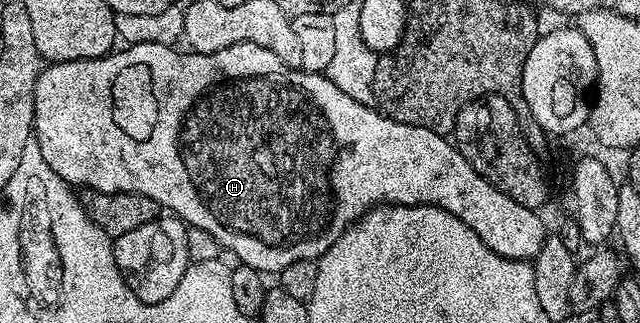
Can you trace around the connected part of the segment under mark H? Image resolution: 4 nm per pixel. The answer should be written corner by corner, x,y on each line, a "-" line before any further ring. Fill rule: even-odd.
132,44
123,47
123,52
119,50
111,51
108,56
101,56
99,60
77,60
76,62
60,62
59,64
50,64
43,67
38,74
38,81
34,87
34,131
32,133
33,139
38,141
40,146
40,154
44,154
44,162
48,162
48,166
52,166
52,170
56,170
56,174
60,174
60,178
66,181
71,186
77,186
79,189
89,190
91,192
135,192
136,194
148,194
148,198
156,198
159,209
165,210
167,213
173,214
182,221
183,224
192,227
199,227
205,233
210,234
212,238
218,243
219,249
231,252
235,256
235,261
244,263
250,268
255,268
260,273
274,274
281,273
282,269
292,266
292,262
297,260
312,260
317,261
318,257
322,256
327,250
334,245
336,238
340,238
345,234
346,229
354,224
364,213
369,212
371,208
379,204
431,204
437,208
443,208
451,212
456,218
460,218
460,222
464,222
472,230
476,230
476,234
484,242
484,246
488,246
492,250
496,250
496,254
500,254
504,258
512,258
513,260
525,260
527,262
533,261
534,255
542,248
548,235
548,228
542,225
542,220
538,217
539,213
532,208
525,208
520,206
520,202
516,202
512,198
508,198
508,194
504,194
500,190
496,190
484,177
482,177
477,170
468,162
468,158
464,158
464,154
460,154
453,143
443,133
433,132
424,126
412,126
404,122
396,122
391,116
383,114
377,107
370,104
361,104
356,102
356,98
348,98
348,94
344,94
344,90
340,90
340,86
333,84
329,78
320,72
304,72
301,68
289,68
284,62
280,62
280,58
276,58
276,54
272,54
272,50
268,50
264,46
256,46
255,44
233,44
227,48
216,50
212,54
204,54
203,52
196,52
193,50
185,50
186,52
177,52
178,48
169,44

